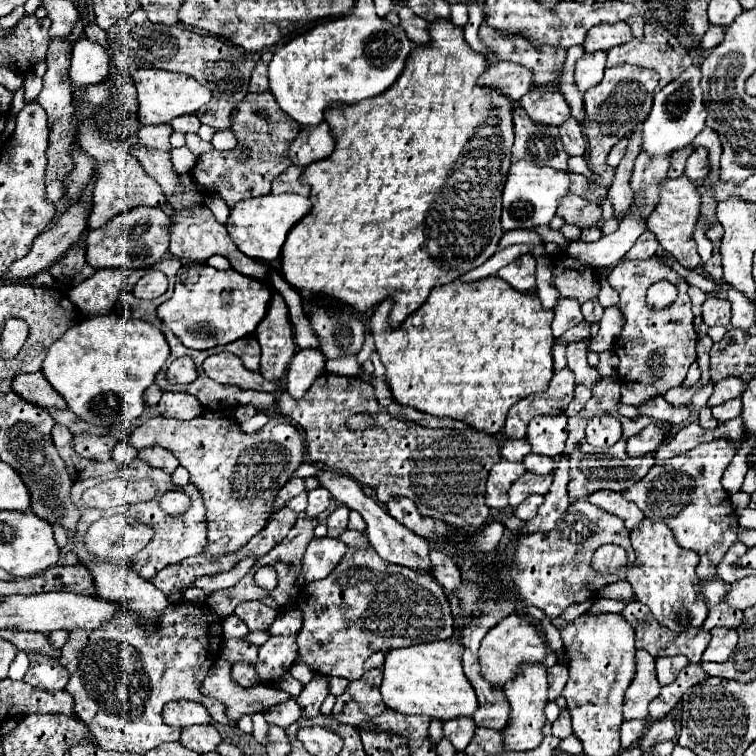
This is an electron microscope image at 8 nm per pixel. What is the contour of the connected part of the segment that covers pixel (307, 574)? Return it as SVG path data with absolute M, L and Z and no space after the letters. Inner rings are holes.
M321 537L313 539L303 557L303 569L299 575L301 585L325 579L347 553L347 545L341 539Z

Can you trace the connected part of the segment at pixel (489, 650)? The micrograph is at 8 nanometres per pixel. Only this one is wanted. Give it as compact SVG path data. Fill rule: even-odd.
M513 613L513 615L505 617L499 625L495 625L481 641L481 647L479 647L481 673L495 689L503 689L503 685L515 677L517 669L523 663L529 663L529 661L541 663L545 659L547 651L549 651L547 643L543 639L543 635L537 631L537 627L525 615Z

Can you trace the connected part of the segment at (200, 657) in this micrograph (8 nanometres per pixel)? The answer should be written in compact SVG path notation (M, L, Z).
M181 601L171 603L161 613L157 623L157 629L149 629L141 621L141 617L137 617L133 611L125 611L95 631L85 633L81 629L75 629L73 633L69 633L69 639L61 649L63 655L59 663L71 675L65 691L71 693L71 697L75 699L75 715L89 725L97 745L105 751L127 751L145 755L149 749L155 749L161 743L179 741L179 729L165 725L161 719L163 705L175 699L193 699L197 703L203 703L215 723L237 725L227 717L225 705L221 701L209 699L199 691L201 681L219 657L219 649L223 643L223 617L213 613L213 609L209 609L209 605L205 603Z

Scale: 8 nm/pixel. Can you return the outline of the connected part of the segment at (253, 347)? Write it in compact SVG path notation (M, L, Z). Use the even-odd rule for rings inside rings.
M243 337L243 339L237 339L225 347L221 347L223 351L233 351L241 361L243 365L249 369L249 371L259 371L259 357L261 357L261 349L259 349L259 343L255 337Z

